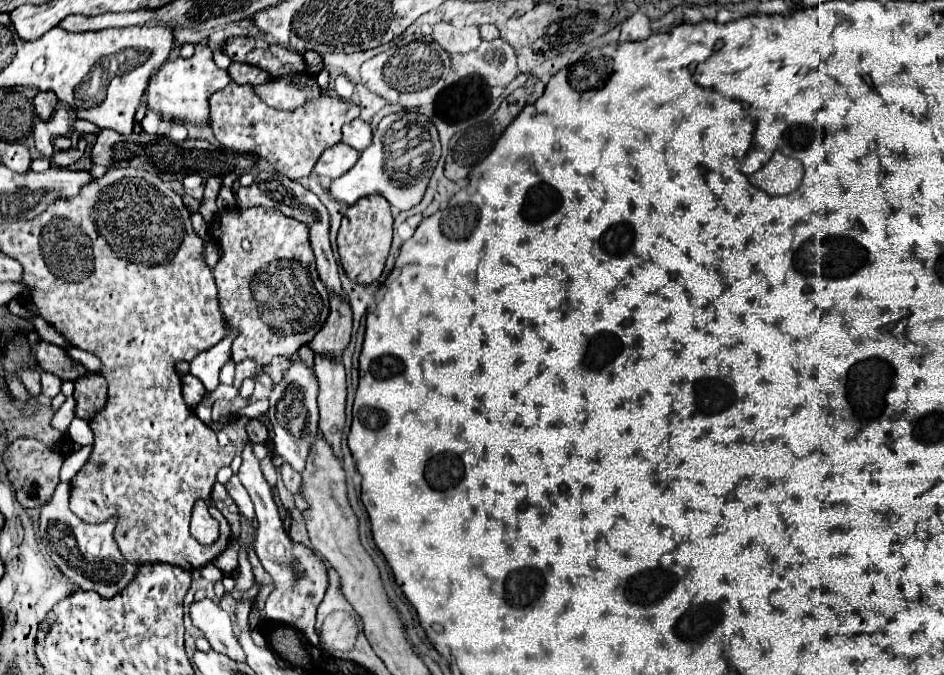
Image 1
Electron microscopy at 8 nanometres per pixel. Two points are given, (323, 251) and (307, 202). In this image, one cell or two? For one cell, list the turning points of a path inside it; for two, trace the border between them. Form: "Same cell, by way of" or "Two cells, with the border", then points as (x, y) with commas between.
Same cell, by way of (324, 227), (323, 210)

